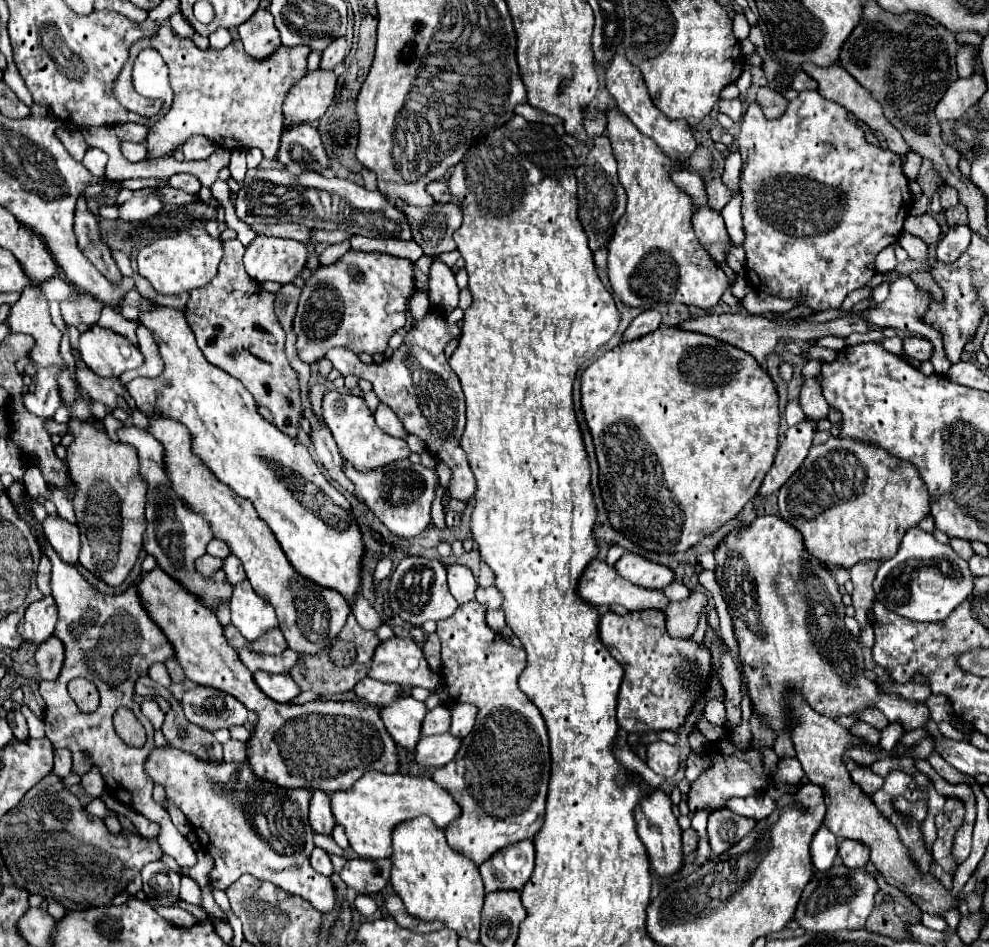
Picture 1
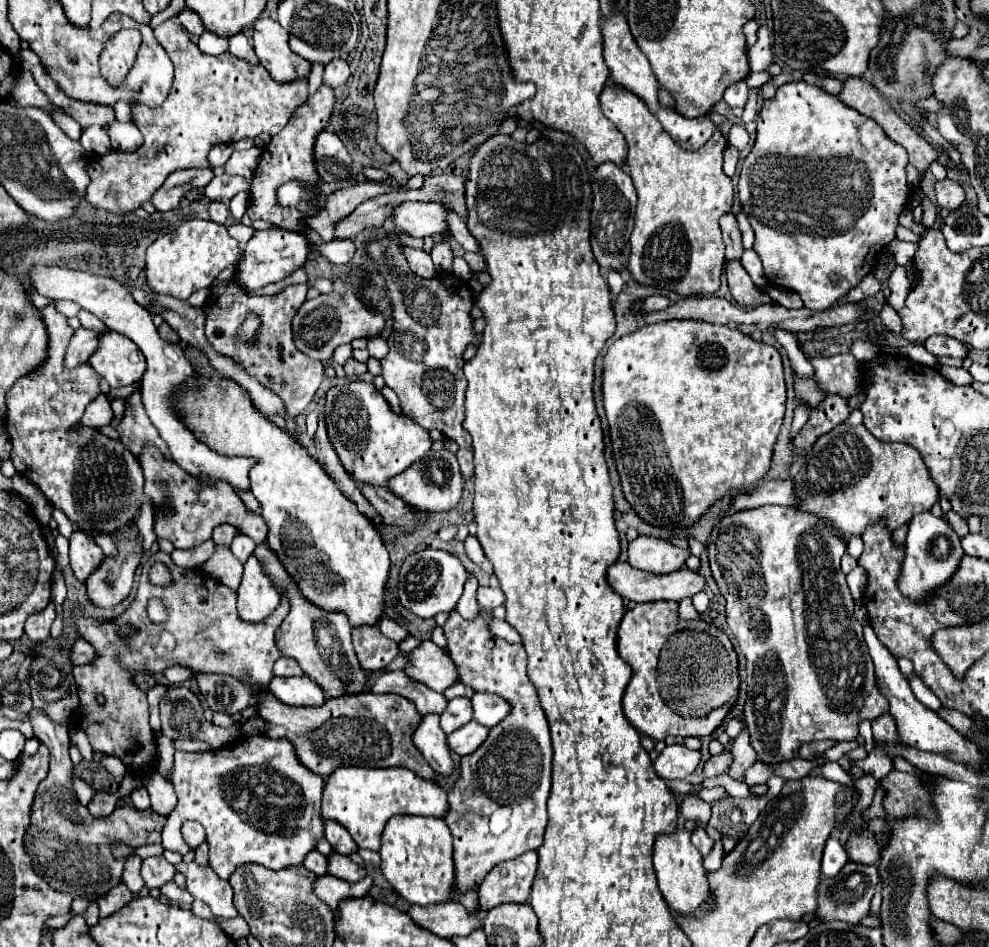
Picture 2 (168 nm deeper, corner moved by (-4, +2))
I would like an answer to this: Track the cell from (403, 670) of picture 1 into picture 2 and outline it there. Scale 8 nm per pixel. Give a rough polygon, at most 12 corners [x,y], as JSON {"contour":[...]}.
{"contour":[[430,639],[404,671],[444,693],[460,681],[456,663]]}

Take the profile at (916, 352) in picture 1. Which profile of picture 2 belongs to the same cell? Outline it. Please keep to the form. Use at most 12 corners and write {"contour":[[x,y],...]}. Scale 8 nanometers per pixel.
{"contour":[[934,335],[924,347],[936,357],[968,357],[954,337]]}

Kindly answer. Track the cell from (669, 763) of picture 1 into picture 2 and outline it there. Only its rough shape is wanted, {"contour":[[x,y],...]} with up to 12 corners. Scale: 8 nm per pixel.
{"contour":[[666,745],[654,769],[660,779],[684,779],[700,751]]}

